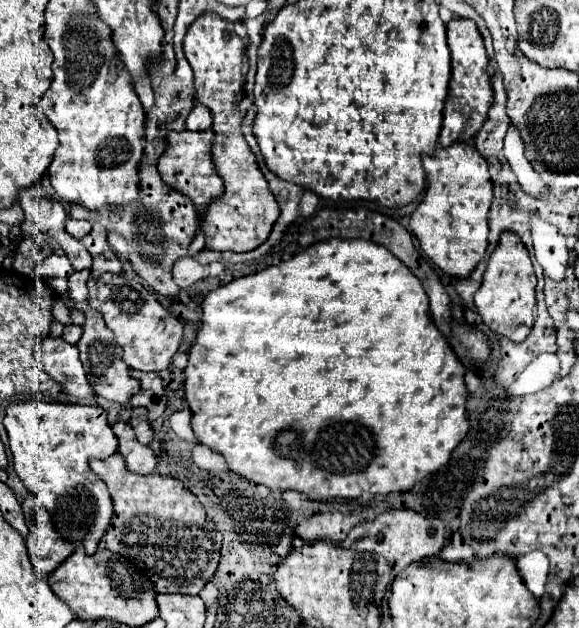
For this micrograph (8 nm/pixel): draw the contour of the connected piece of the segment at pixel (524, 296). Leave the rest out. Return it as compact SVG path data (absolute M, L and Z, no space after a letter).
M507 230L507 234L499 236L499 246L493 250L489 262L487 262L487 270L483 274L483 282L479 286L479 290L475 292L475 306L479 316L483 318L483 322L497 334L503 334L515 342L521 342L529 336L531 328L533 328L533 304L535 304L535 272L533 272L533 264L529 258L527 248L523 246L523 242L519 242L519 234L511 234L511 230Z

